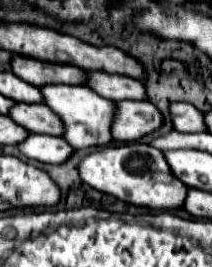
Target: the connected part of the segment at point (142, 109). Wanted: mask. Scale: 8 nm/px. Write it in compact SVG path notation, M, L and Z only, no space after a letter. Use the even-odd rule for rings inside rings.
M114 101L112 139L138 141L162 125L162 115L148 101Z

